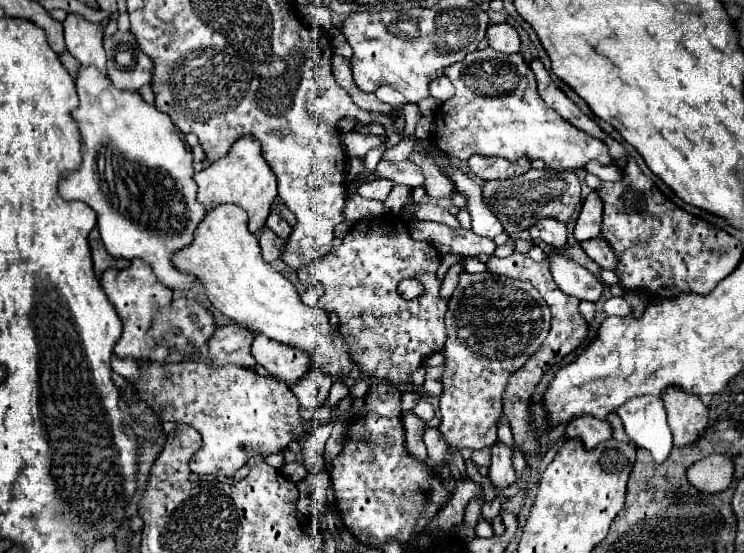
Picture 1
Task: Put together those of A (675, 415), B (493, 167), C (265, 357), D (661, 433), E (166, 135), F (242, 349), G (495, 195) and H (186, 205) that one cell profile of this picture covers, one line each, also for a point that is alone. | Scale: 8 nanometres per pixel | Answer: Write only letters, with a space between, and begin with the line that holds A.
A
B
C
D
E H
F
G

